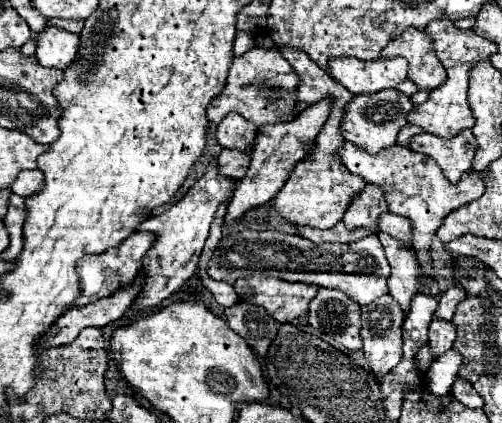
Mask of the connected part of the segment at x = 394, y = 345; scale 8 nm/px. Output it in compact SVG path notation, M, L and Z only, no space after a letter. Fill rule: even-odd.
M386 294L376 298L372 304L360 308L362 314L362 342L364 342L364 358L368 360L372 374L376 378L382 378L388 374L400 360L402 360L402 322L404 322L404 312L394 300Z

